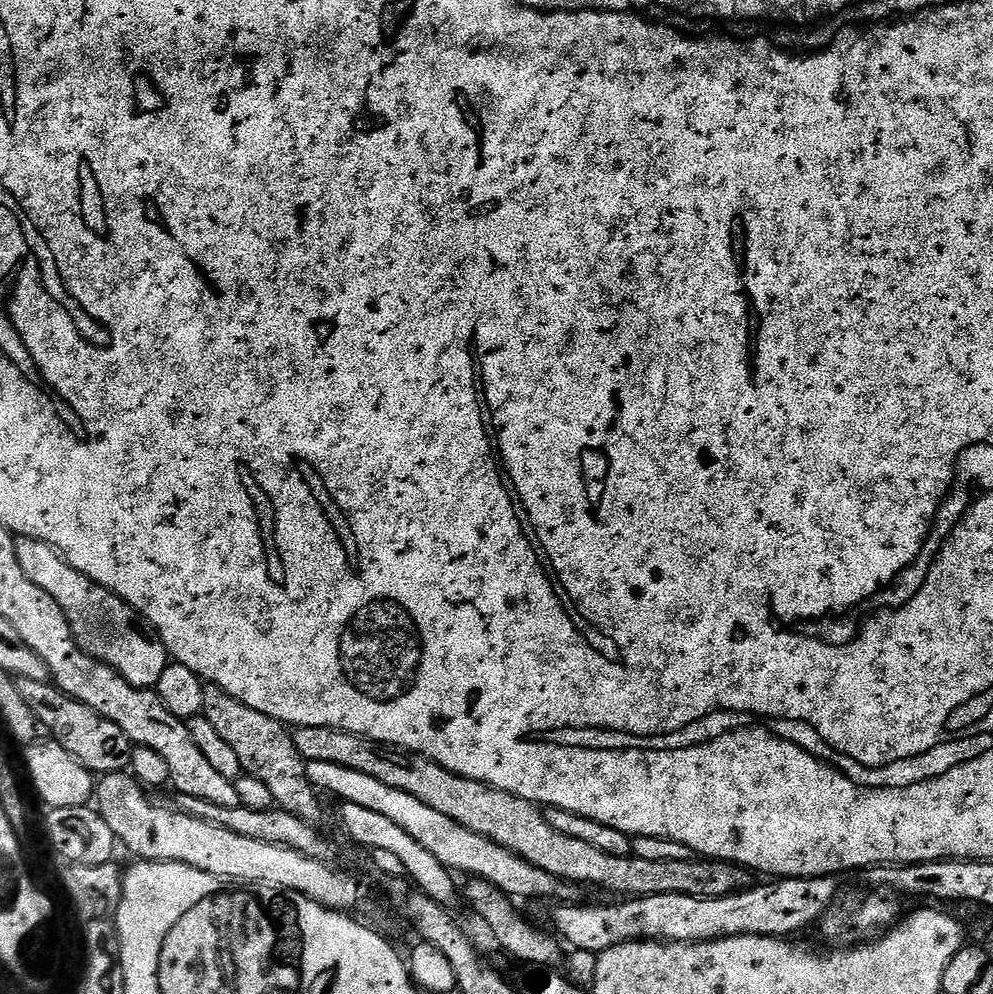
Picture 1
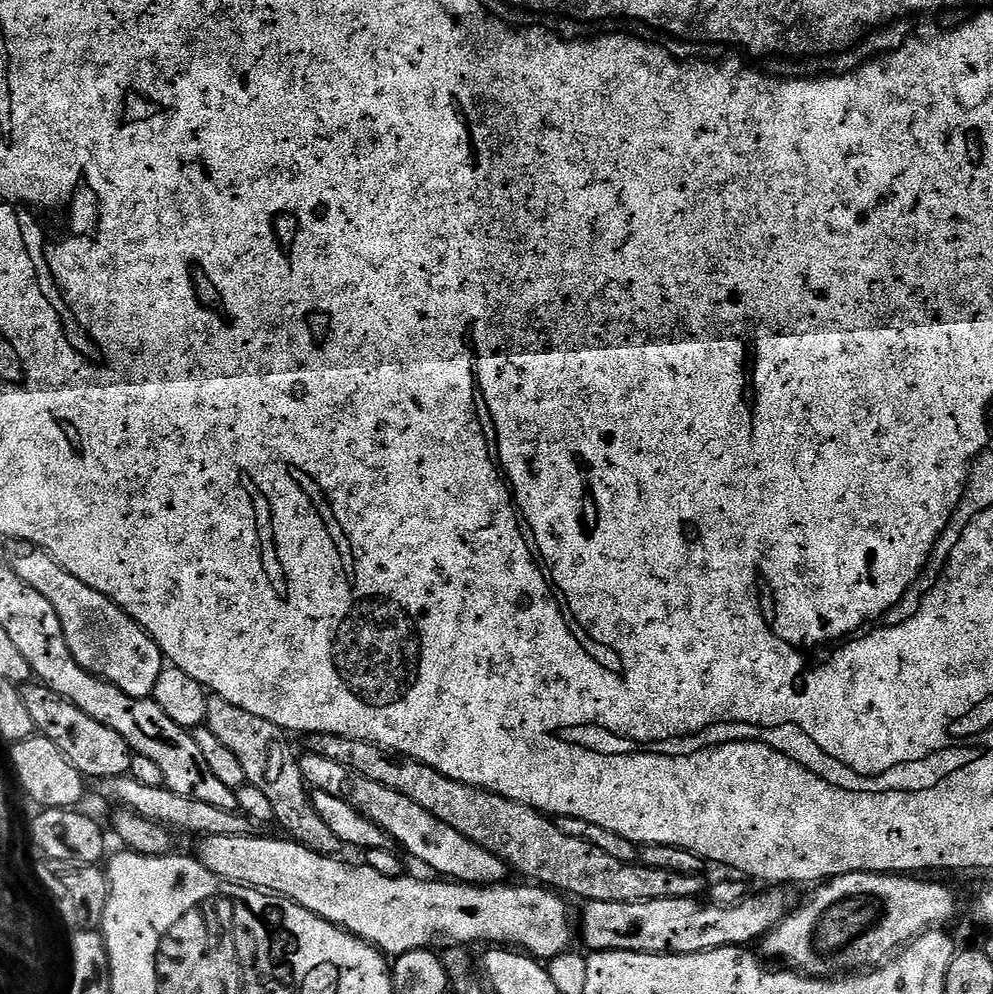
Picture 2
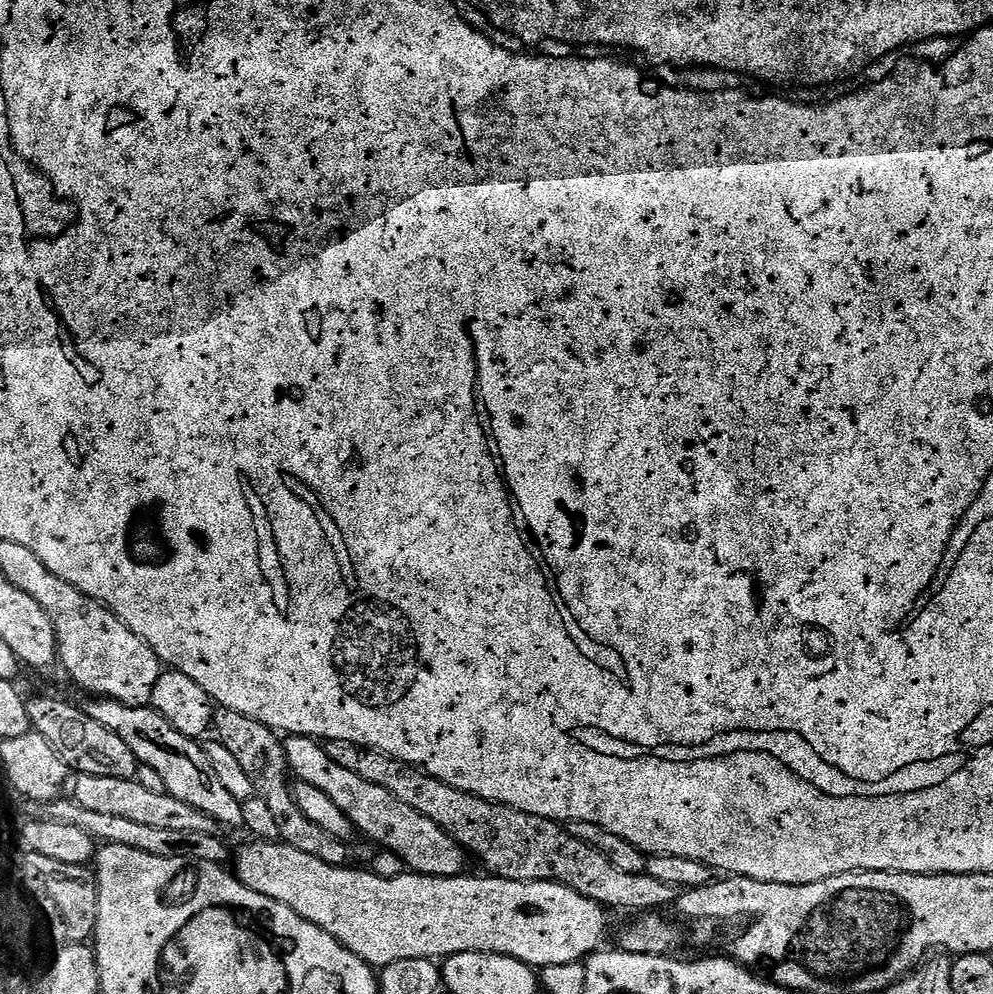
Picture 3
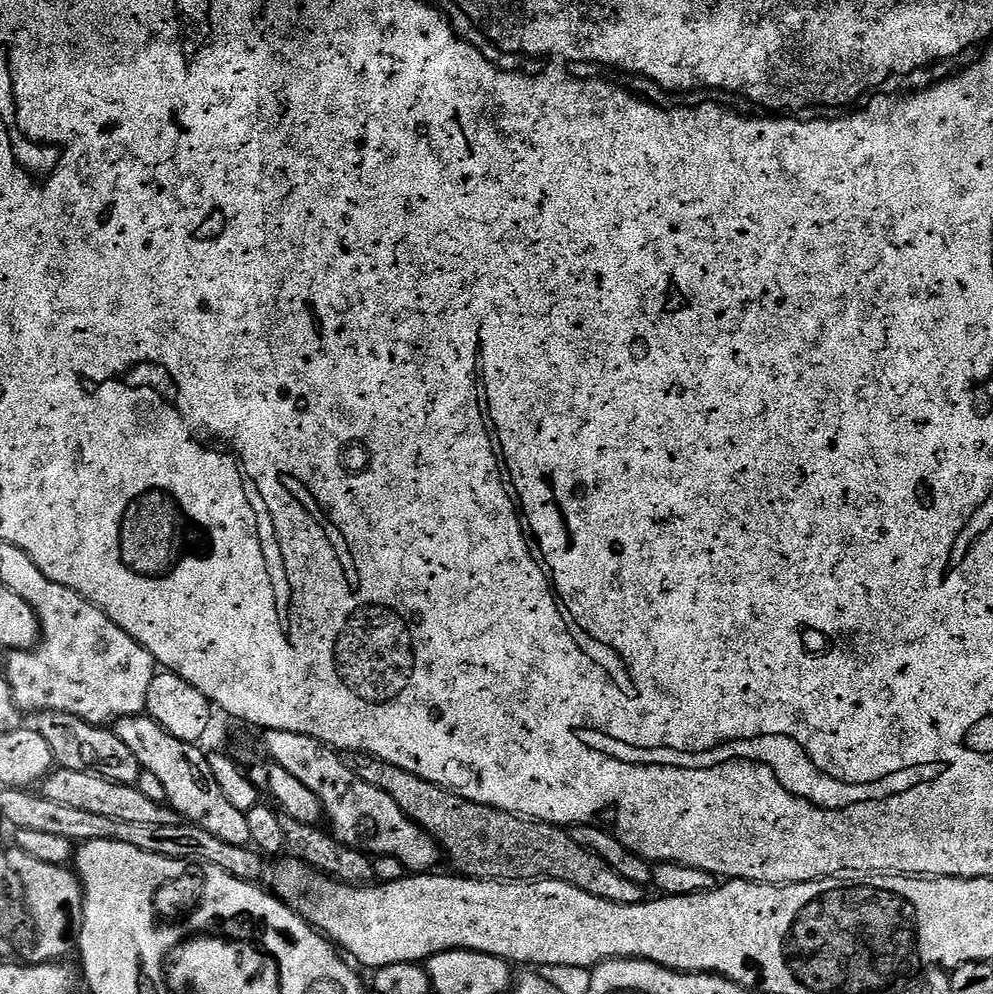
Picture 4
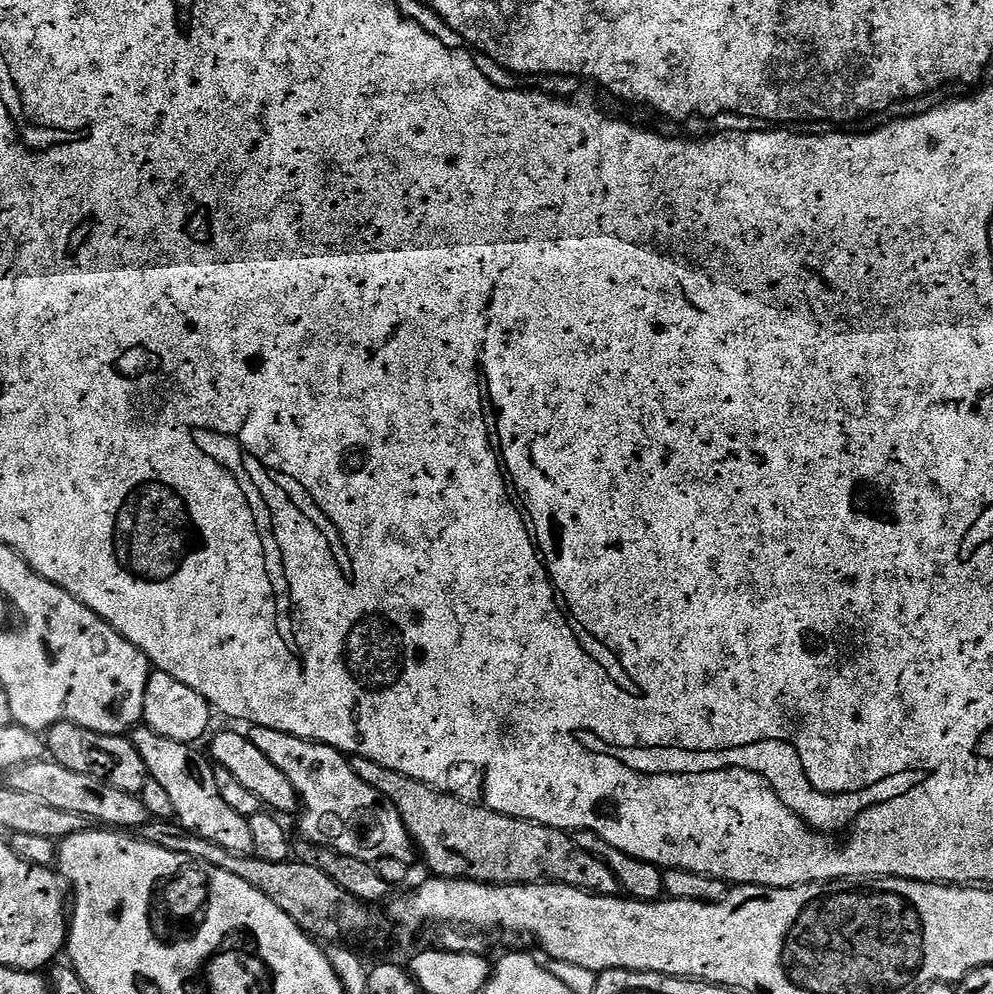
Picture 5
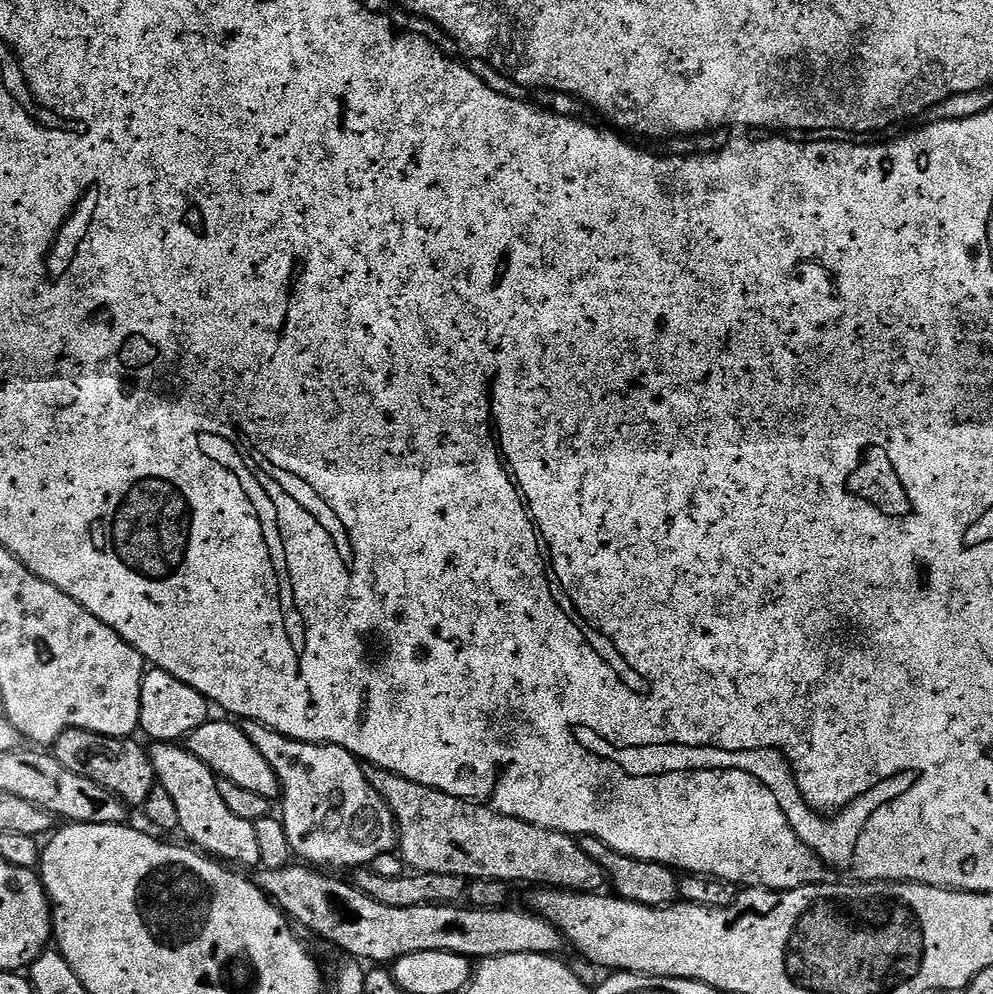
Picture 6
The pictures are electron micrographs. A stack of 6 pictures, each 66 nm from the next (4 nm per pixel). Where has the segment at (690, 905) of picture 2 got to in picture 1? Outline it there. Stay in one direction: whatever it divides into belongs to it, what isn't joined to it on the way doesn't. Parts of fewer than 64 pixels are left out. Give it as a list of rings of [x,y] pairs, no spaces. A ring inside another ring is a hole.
[[[790,876],[787,878],[776,878],[771,882],[764,882],[768,884],[757,883],[755,886],[745,887],[739,892],[730,894],[726,898],[694,898],[690,894],[658,894],[657,896],[642,896],[639,898],[628,898],[623,902],[616,902],[620,904],[612,904],[607,908],[604,904],[580,904],[581,902],[564,902],[552,912],[552,924],[555,935],[559,937],[561,941],[569,949],[578,951],[590,951],[595,954],[610,950],[618,944],[628,944],[632,940],[659,940],[661,942],[667,942],[670,944],[701,944],[702,942],[710,942],[711,940],[721,940],[722,938],[730,938],[731,936],[778,936],[781,938],[792,938],[795,932],[800,932],[803,928],[808,928],[817,923],[823,917],[824,913],[828,911],[831,904],[836,901],[838,895],[838,889],[836,889],[837,881],[830,876]]]

